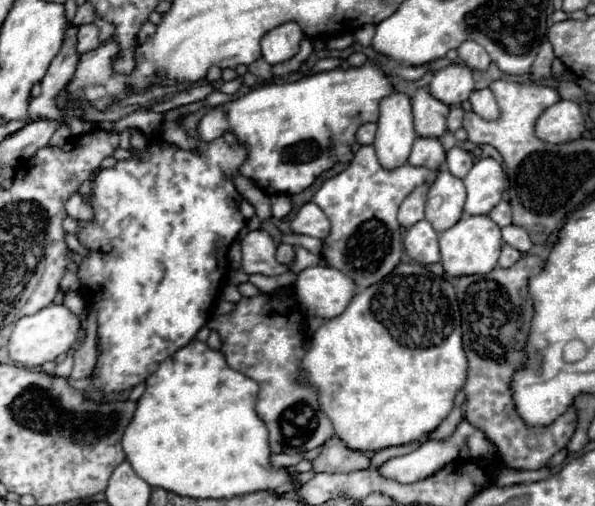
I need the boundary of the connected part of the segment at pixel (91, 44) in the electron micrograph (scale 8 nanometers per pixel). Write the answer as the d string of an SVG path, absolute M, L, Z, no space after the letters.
M94 23L82 25L78 31L78 55L84 55L86 51L92 51L100 45L100 31Z

